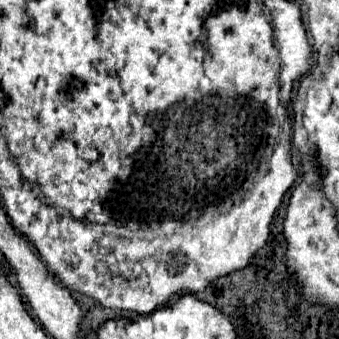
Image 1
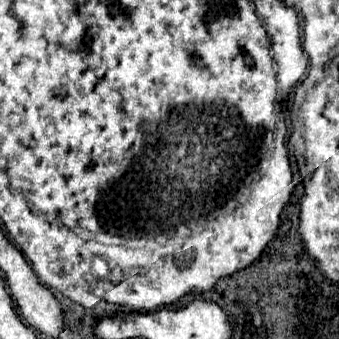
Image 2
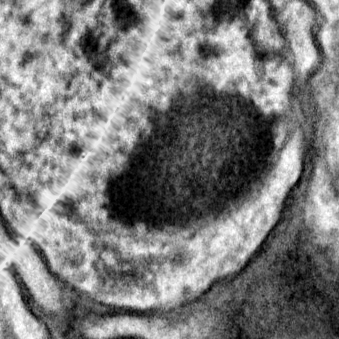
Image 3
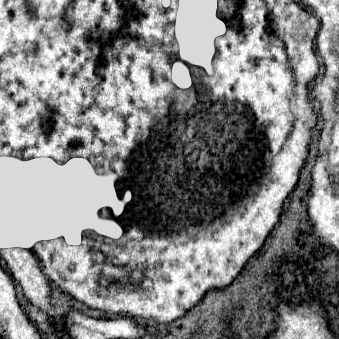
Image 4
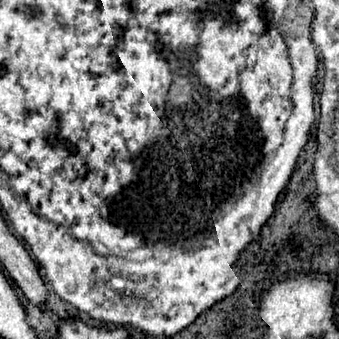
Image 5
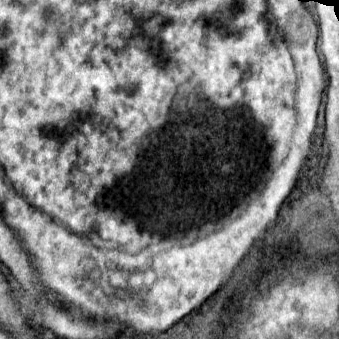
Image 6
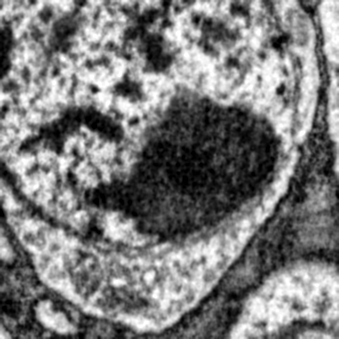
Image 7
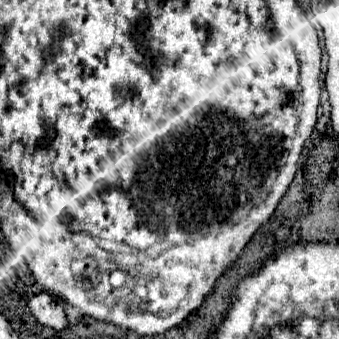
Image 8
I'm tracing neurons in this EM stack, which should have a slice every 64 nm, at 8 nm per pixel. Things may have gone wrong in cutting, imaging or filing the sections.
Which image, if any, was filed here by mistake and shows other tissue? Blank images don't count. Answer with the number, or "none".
none

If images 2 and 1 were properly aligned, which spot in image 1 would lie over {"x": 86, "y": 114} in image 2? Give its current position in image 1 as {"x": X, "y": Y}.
{"x": 94, "y": 108}

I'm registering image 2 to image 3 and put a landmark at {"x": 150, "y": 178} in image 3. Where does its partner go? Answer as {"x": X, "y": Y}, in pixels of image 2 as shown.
{"x": 139, "y": 189}

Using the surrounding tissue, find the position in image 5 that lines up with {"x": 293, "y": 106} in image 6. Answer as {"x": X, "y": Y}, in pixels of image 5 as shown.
{"x": 289, "y": 97}

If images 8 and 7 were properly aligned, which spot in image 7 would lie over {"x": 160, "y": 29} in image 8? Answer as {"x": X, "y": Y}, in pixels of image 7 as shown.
{"x": 163, "y": 27}

